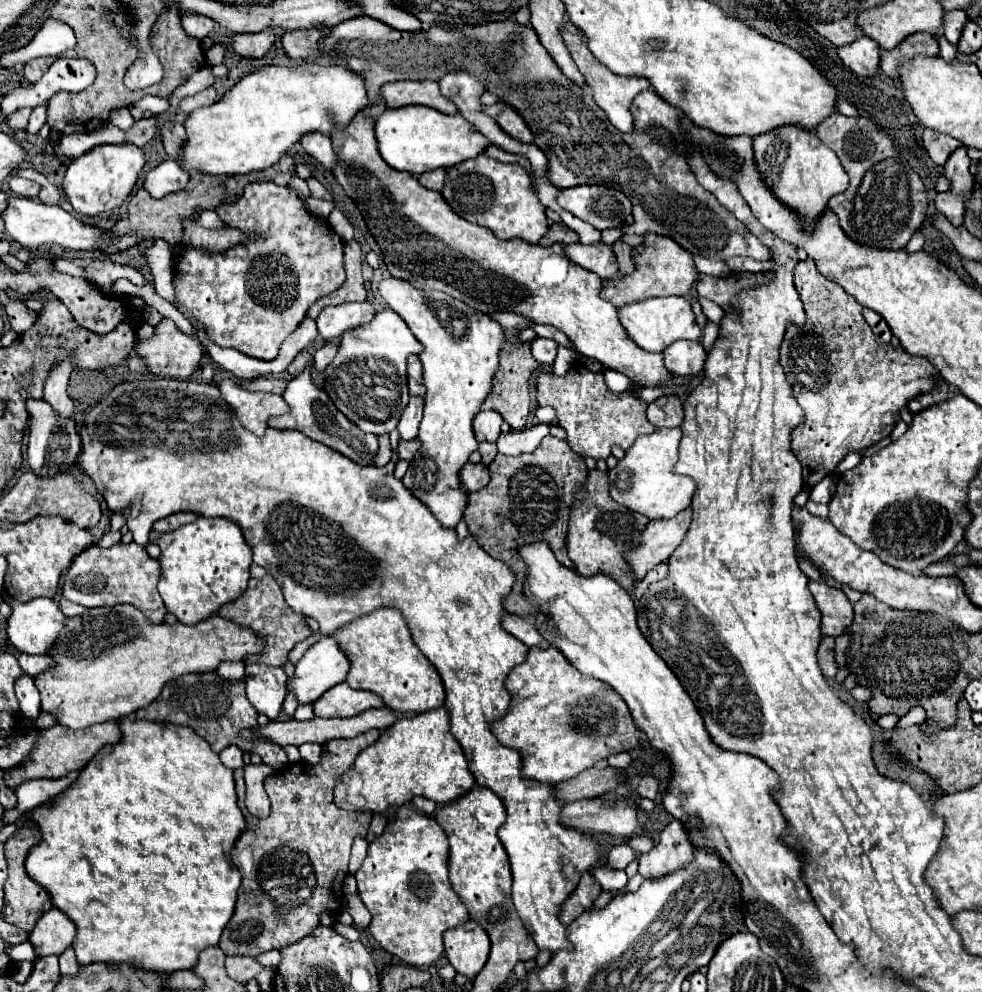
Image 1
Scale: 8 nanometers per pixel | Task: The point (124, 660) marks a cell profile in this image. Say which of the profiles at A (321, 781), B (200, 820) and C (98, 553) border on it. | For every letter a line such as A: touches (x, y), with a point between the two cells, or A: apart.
A: apart
B: touches (124, 716)
C: touches (130, 604)

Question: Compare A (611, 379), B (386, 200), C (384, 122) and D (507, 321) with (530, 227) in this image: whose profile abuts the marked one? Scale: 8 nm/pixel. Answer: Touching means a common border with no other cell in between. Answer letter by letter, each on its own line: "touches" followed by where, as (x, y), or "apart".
A: apart
B: touches (483, 226)
C: touches (464, 160)
D: apart

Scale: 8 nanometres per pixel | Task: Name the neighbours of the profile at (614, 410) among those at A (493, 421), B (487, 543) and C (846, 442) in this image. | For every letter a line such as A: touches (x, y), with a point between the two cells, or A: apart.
A: apart
B: touches (573, 450)
C: apart

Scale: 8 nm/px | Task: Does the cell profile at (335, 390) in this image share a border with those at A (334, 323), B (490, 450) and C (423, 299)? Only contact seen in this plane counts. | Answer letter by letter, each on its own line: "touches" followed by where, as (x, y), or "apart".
A: touches (357, 326)
B: apart
C: touches (408, 327)

